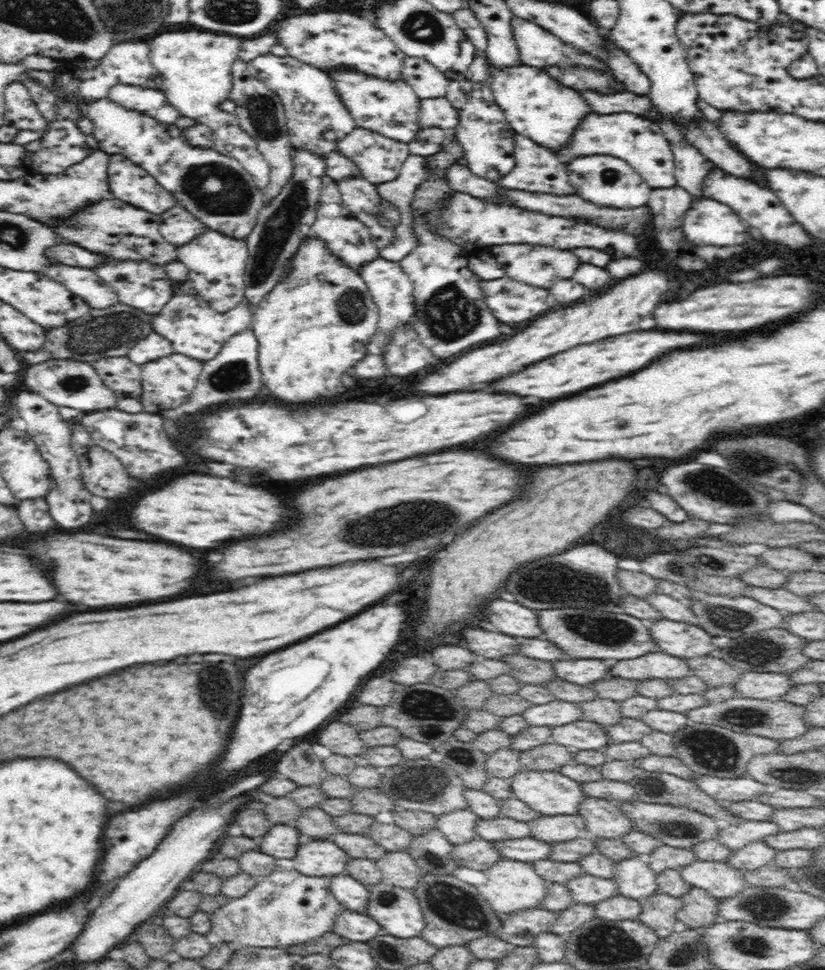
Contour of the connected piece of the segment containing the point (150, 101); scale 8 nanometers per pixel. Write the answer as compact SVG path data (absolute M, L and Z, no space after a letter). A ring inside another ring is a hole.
M115 84L110 88L107 98L112 102L151 116L158 122L175 124L182 117L181 112L172 106L166 95L158 89L144 88L131 84Z

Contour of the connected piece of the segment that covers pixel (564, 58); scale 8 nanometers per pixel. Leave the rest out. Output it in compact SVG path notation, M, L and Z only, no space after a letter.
M512 17L511 25L522 64L539 69L548 66L586 66L592 70L602 70L607 63L563 43L534 21Z

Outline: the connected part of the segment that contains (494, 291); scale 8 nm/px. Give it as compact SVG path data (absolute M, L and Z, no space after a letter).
M506 276L498 280L481 280L479 284L486 307L506 324L530 322L554 308L554 296L546 288L534 288Z

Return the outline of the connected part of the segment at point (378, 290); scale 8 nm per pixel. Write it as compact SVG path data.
M380 257L362 265L360 276L364 278L368 291L374 298L375 305L379 308L377 330L371 340L384 352L394 328L402 324L402 322L410 322L415 313L413 282L409 276L406 276L406 272L398 262L388 262L388 260Z

